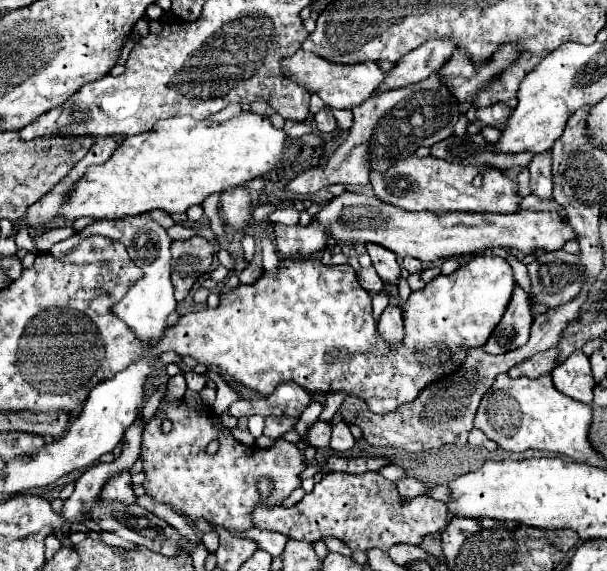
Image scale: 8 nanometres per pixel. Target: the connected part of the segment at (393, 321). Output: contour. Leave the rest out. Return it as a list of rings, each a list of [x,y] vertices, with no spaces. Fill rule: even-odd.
[[[387,306],[379,318],[377,324],[379,336],[387,342],[387,346],[395,346],[403,340],[405,330],[403,330],[403,312],[399,306]]]

